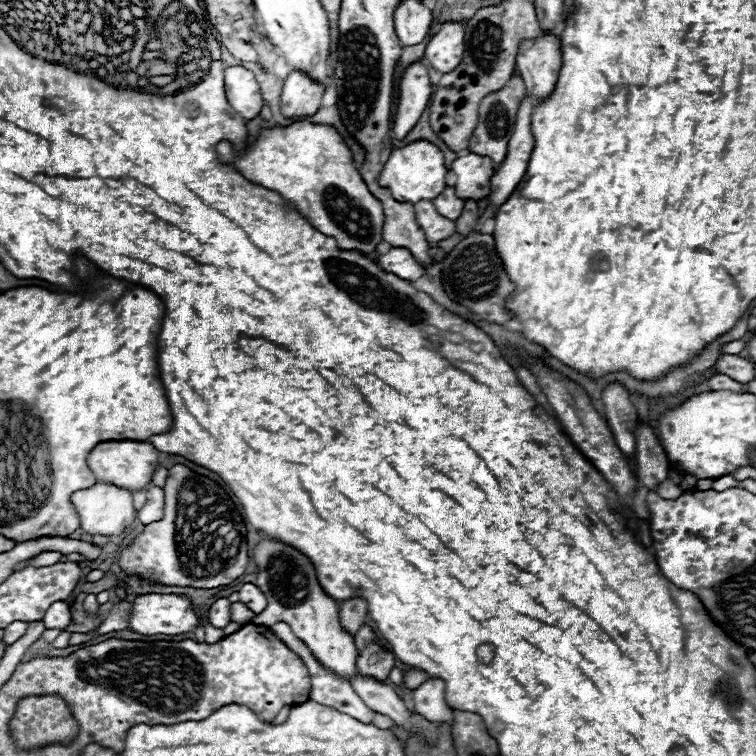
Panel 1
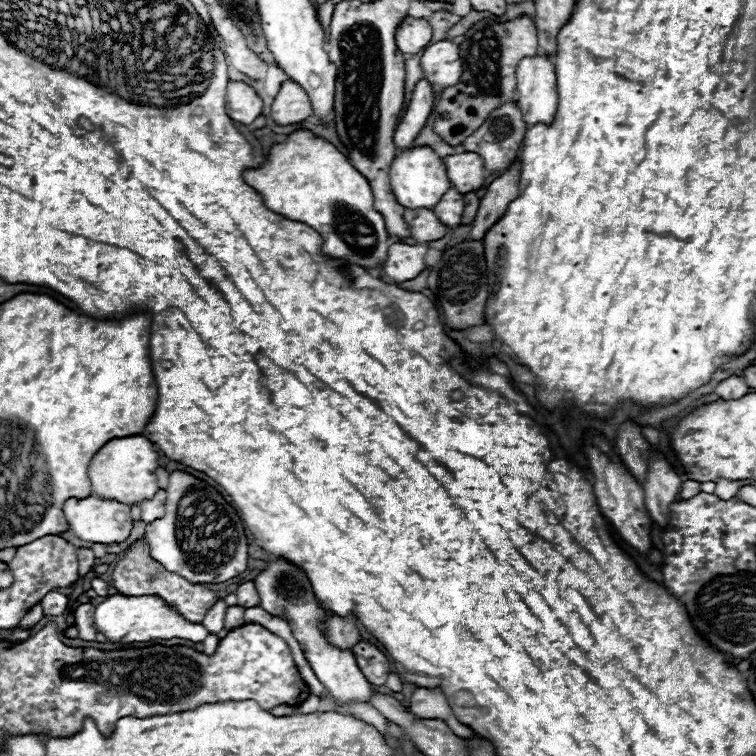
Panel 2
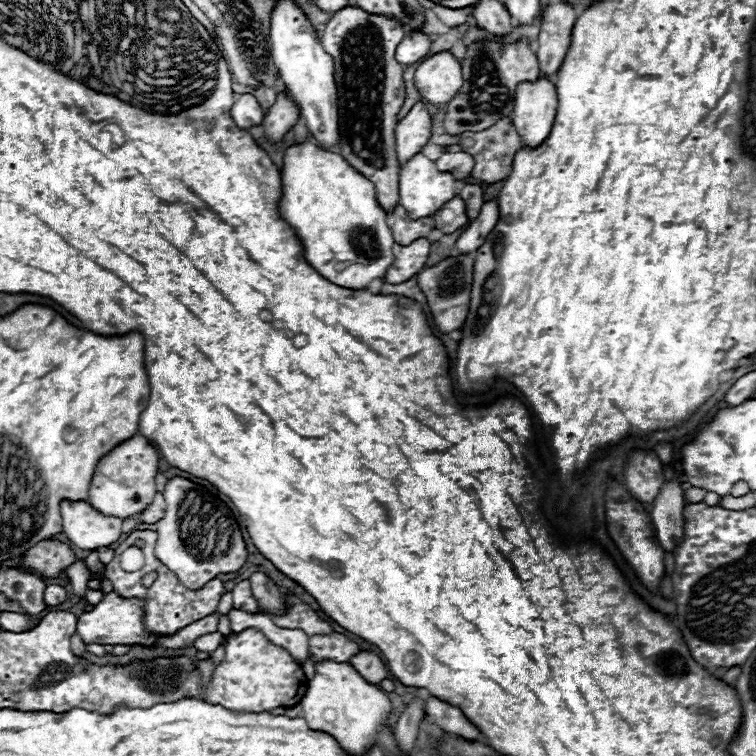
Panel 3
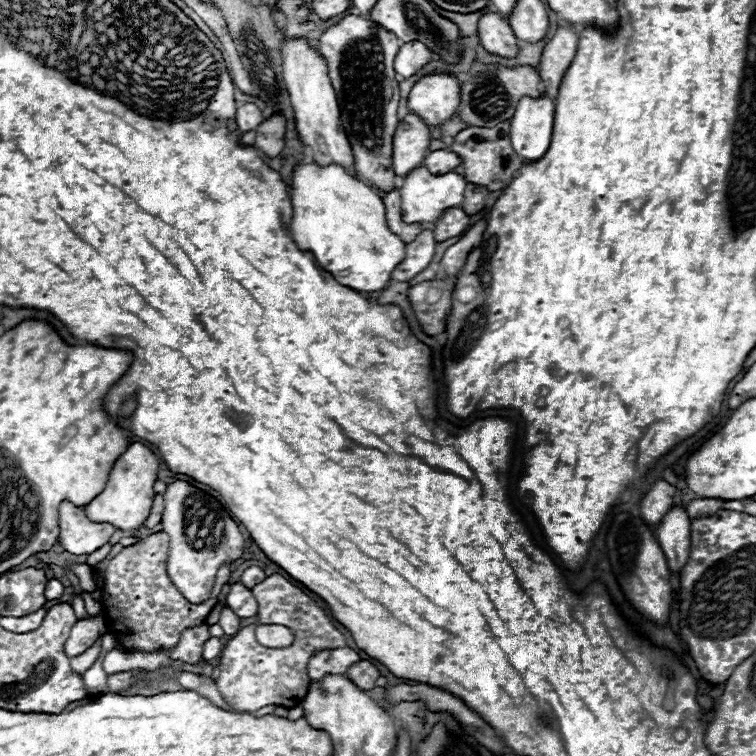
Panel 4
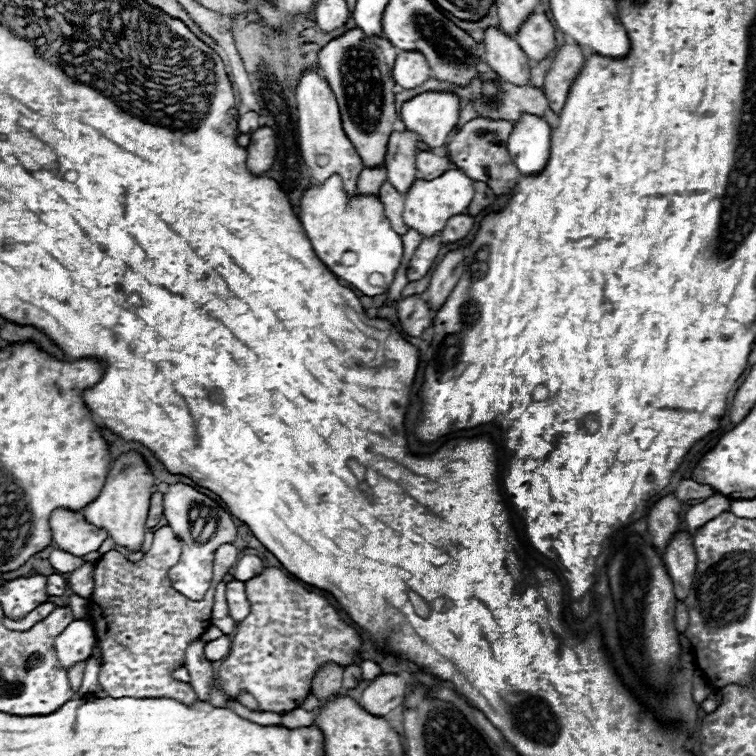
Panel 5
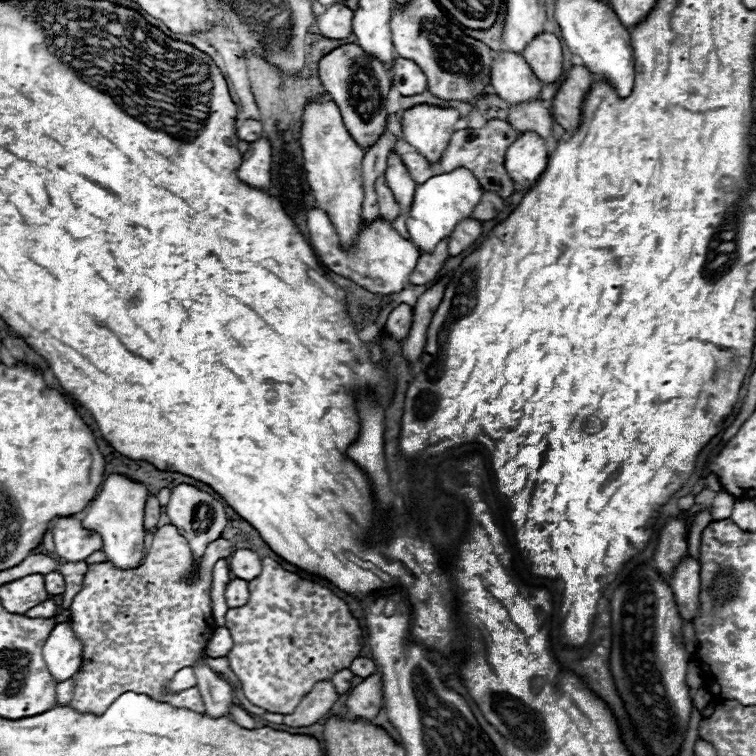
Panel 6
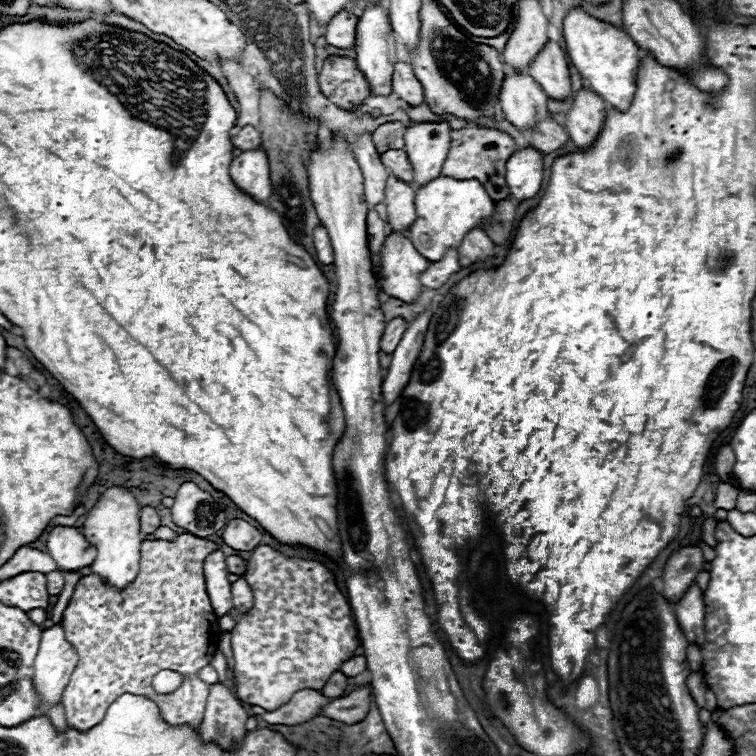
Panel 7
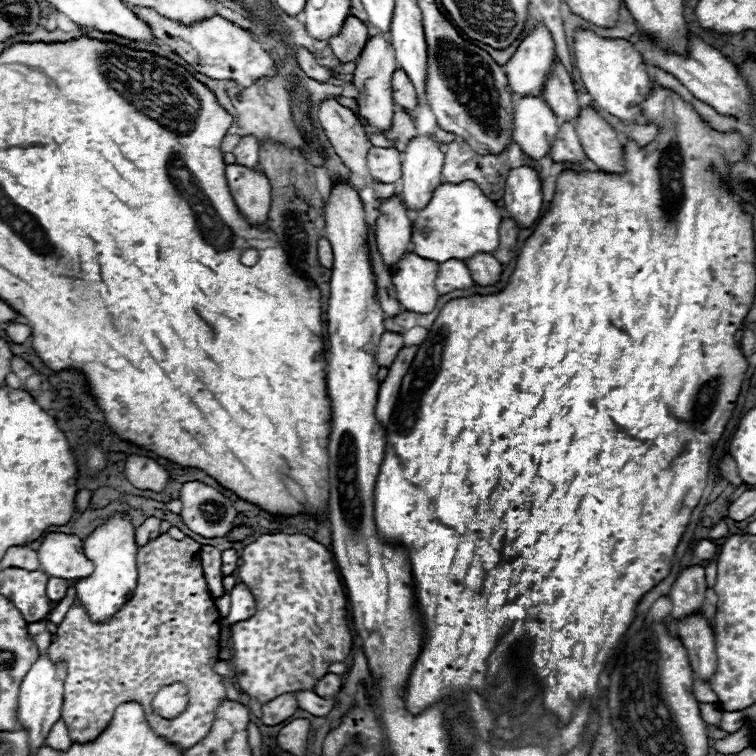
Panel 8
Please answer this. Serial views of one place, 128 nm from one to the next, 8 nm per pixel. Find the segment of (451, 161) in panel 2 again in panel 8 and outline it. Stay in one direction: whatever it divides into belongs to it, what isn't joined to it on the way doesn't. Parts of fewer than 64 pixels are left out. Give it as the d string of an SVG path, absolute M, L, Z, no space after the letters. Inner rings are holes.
M372 146L366 156L366 168L376 182L396 182L402 176L396 148Z

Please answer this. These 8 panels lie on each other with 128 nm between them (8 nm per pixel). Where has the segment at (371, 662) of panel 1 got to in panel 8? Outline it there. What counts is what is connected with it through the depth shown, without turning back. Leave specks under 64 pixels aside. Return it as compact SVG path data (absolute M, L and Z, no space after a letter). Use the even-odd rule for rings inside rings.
M326 674L324 678L320 678L316 682L314 692L318 696L334 696L334 694L340 692L340 686L342 686L342 682L340 682L340 676L338 674Z

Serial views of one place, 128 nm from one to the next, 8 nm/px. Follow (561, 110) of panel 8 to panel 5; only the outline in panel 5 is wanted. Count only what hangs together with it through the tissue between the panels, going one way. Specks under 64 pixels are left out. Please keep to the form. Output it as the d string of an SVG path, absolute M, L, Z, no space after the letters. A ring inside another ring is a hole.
M532 14L516 34L516 42L532 62L542 62L556 52L554 26L546 14Z

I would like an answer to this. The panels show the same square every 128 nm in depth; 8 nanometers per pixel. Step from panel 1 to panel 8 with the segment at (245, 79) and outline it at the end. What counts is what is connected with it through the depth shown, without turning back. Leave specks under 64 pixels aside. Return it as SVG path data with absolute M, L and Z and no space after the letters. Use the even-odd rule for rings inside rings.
M244 136L240 138L238 146L234 148L234 158L236 164L246 166L246 168L256 168L258 166L258 140L254 136Z

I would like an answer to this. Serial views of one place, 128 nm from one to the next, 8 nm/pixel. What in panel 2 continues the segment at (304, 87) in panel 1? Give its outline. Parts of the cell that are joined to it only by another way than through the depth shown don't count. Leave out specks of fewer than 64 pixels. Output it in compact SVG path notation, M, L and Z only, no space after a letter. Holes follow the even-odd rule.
M286 80L278 92L278 96L272 102L272 120L280 126L296 124L312 116L312 106L308 100L308 94L292 80Z

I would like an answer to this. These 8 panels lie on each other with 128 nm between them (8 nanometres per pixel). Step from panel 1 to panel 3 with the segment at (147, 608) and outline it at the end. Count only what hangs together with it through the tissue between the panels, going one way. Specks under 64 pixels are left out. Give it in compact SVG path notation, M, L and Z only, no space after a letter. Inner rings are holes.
M108 592L104 600L94 606L92 612L84 612L78 616L76 634L82 638L84 644L144 644L150 646L158 638L144 632L142 628L142 602L132 598L124 600L116 592ZM214 632L214 634L208 634L208 636L198 638L196 640L196 650L206 652L206 654L212 654L222 642L224 642L224 636L220 632Z

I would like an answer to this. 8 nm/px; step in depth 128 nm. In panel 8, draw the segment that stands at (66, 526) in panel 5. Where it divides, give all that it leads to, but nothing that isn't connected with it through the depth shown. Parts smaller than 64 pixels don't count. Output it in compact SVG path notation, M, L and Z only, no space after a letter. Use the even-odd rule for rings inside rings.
M52 532L36 550L40 572L64 580L80 580L92 574L94 564L84 554L84 544L78 536Z

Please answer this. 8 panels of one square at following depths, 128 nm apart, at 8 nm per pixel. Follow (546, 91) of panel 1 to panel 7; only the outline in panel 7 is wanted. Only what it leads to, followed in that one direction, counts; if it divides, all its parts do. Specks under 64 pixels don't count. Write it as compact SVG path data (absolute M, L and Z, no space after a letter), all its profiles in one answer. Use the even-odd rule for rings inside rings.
M524 148L514 152L506 164L508 188L518 202L532 200L540 194L542 176L544 176L542 154L534 148Z

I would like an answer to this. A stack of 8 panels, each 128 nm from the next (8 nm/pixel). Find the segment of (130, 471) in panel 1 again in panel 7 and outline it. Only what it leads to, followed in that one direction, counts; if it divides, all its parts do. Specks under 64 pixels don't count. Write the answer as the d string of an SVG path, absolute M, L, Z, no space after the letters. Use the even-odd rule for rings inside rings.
M108 488L106 494L96 502L96 506L90 510L84 530L84 538L96 548L96 560L90 566L92 574L98 574L104 584L114 586L118 590L124 590L138 574L138 562L140 562L140 506L136 498L124 490L124 488Z

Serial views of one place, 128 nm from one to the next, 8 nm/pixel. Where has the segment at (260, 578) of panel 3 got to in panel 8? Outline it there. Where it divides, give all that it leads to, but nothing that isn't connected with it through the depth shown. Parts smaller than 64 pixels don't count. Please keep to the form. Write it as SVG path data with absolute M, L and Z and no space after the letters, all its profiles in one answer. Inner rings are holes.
M232 548L224 550L222 552L222 572L224 572L224 576L234 574L236 568L238 568L238 552L232 550Z

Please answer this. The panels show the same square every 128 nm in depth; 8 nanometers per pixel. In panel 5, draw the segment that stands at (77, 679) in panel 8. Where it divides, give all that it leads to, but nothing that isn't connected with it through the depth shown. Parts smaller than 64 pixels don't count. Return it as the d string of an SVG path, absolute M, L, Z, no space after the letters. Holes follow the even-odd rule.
M162 526L162 528L166 528L166 540L154 540L152 548L144 554L144 558L140 562L132 564L120 552L110 550L94 564L94 592L92 592L92 598L88 598L88 612L92 614L96 644L102 654L102 664L98 670L98 684L102 688L102 692L112 698L122 698L122 696L172 698L172 700L180 700L182 704L192 706L194 702L198 702L196 692L192 690L190 684L174 680L172 670L184 666L184 656L186 656L188 644L192 640L200 638L204 634L204 630L212 624L210 614L212 614L212 602L214 602L214 588L224 578L224 574L228 574L228 570L236 564L238 550L232 544L222 544L214 552L212 584L210 584L208 592L204 594L202 600L188 600L184 594L176 592L168 580L168 570L174 564L178 564L178 560L180 560L182 542L176 538L176 534L172 532L170 526Z

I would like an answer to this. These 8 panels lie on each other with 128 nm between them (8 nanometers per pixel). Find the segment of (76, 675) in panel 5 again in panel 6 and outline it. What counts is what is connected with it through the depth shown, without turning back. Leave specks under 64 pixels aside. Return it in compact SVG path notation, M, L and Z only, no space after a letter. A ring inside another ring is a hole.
M64 680L56 686L56 706L66 706L72 700L72 690L74 690L74 682L72 680Z

